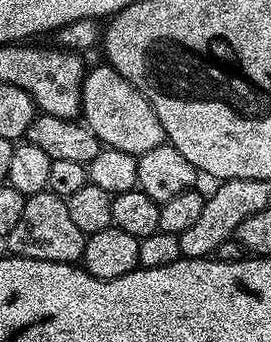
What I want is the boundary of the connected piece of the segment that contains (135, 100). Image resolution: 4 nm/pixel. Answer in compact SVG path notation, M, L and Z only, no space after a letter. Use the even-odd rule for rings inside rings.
M100 64L86 69L85 79L81 85L81 113L86 126L95 132L102 147L119 152L131 152L141 155L151 152L151 148L159 148L166 141L163 124L159 124L159 116L155 116L155 108L151 108L148 100L132 86L115 68L108 64Z

